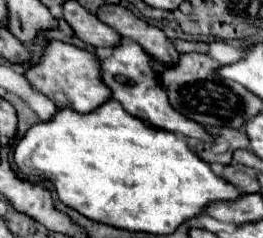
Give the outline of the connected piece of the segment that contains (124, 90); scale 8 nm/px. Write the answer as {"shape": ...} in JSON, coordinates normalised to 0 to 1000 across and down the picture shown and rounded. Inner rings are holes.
{"shape":[[[475,164],[460,189],[445,189],[430,206],[430,231],[414,248],[384,256],[384,298],[392,298],[392,315],[384,315],[392,340],[430,382],[430,416],[445,416],[483,475],[498,475],[506,492],[551,508],[551,525],[574,525],[574,534],[597,534],[597,542],[627,542],[627,550],[658,550],[658,559],[688,559],[703,576],[787,592],[787,601],[810,592],[810,576],[795,567],[795,550],[772,525],[757,525],[757,517],[696,492],[643,433],[627,366],[612,357],[612,332],[605,332],[605,282],[582,265],[582,239],[536,189]],[[468,324],[506,332],[513,357],[490,357],[490,349],[460,340]]]}

